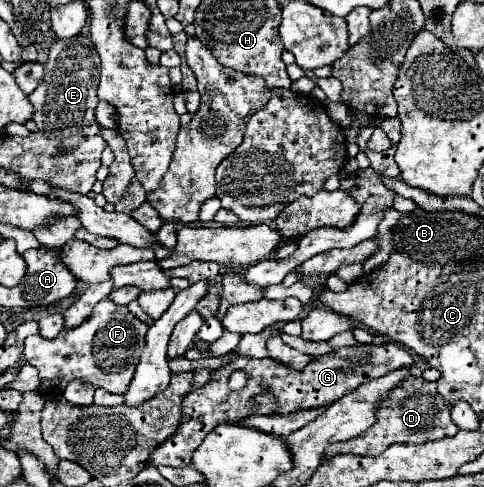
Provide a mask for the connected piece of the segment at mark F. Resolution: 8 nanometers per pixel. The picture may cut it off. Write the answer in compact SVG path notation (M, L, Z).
M99 301L89 319L81 325L59 333L55 339L45 339L39 333L25 339L23 357L29 361L41 379L39 393L45 399L57 399L65 385L71 381L91 383L95 389L101 387L109 393L123 395L133 379L137 357L145 349L145 333L147 325L139 321L125 305L115 305L113 301Z

